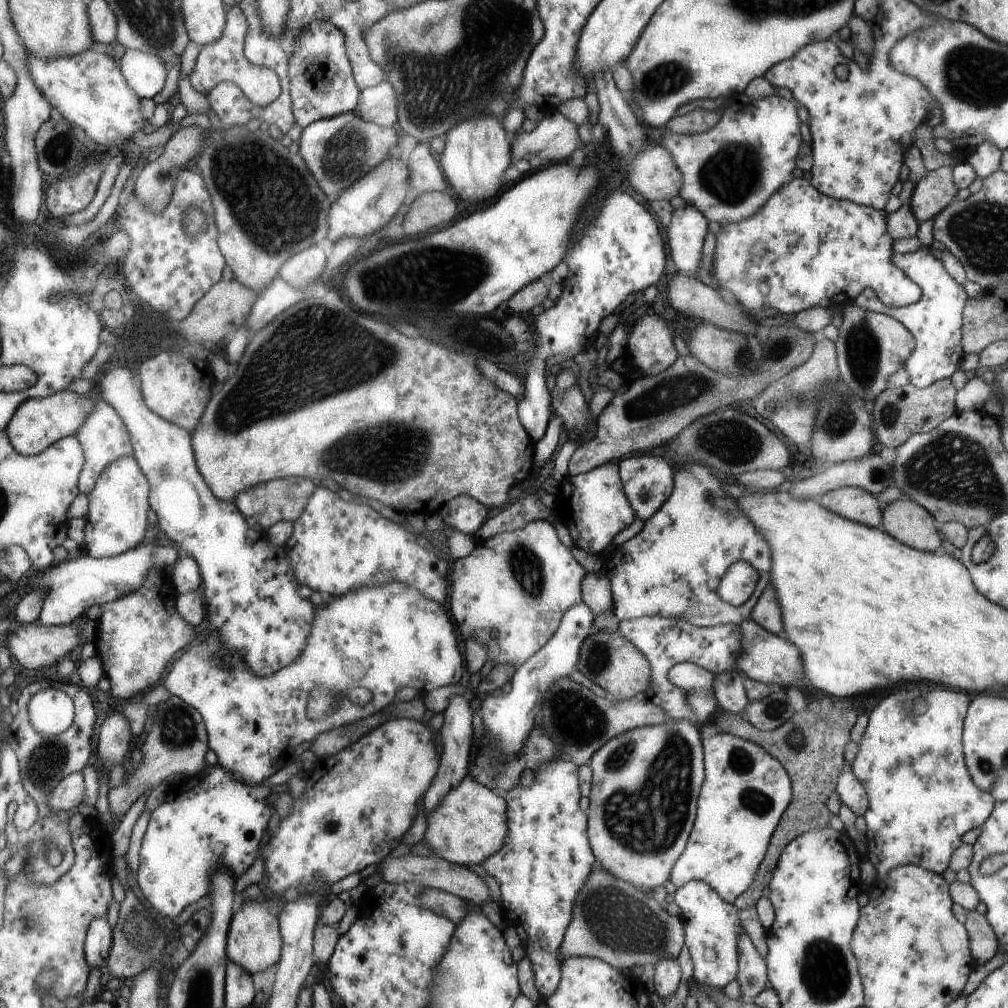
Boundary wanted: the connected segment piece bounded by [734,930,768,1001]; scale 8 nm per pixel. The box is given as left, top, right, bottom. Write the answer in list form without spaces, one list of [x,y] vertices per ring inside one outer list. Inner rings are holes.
[[[743,930],[739,938],[739,970],[734,979],[739,984],[741,998],[749,1001],[768,986],[767,963]]]

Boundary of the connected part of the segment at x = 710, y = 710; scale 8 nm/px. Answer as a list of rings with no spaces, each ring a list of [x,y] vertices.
[[[686,662],[673,665],[668,670],[668,678],[678,689],[684,690],[698,724],[713,720],[714,714],[720,709],[712,687],[714,673]]]

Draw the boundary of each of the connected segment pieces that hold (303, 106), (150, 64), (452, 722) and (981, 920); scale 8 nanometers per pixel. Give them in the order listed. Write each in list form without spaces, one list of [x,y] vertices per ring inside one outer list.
[[[313,21],[299,35],[288,71],[294,115],[303,129],[322,118],[331,118],[357,108],[362,90],[356,81],[345,35],[333,23]]]
[[[126,49],[118,53],[121,72],[141,98],[153,98],[167,82],[169,66],[156,54]]]
[[[455,695],[449,699],[447,708],[442,712],[444,721],[439,730],[439,741],[441,742],[440,768],[433,777],[432,784],[425,791],[422,798],[422,808],[428,815],[441,802],[448,790],[461,782],[468,767],[469,748],[471,748],[471,716],[473,713],[469,709],[469,695]]]
[[[975,910],[967,912],[964,926],[971,938],[969,950],[974,961],[982,965],[997,952],[997,937],[989,926],[988,919]]]

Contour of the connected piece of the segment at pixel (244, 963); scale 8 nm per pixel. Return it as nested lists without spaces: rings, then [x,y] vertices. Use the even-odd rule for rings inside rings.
[[[261,900],[238,903],[228,936],[228,955],[231,961],[251,974],[263,972],[281,960],[283,945],[284,936],[279,915],[273,916]]]

